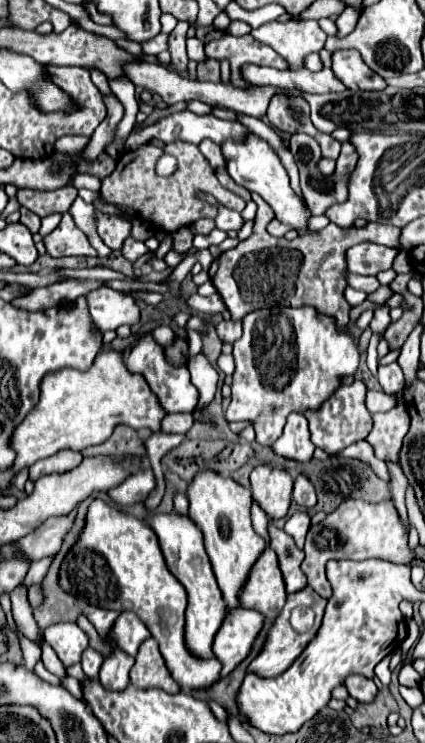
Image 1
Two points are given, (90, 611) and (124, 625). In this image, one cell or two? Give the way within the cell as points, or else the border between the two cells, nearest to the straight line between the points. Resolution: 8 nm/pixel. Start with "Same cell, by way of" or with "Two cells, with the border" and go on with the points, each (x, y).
Two cells, with the border (82, 613), (91, 621), (91, 624), (97, 629), (99, 634), (106, 636), (115, 620), (119, 617), (120, 612)

